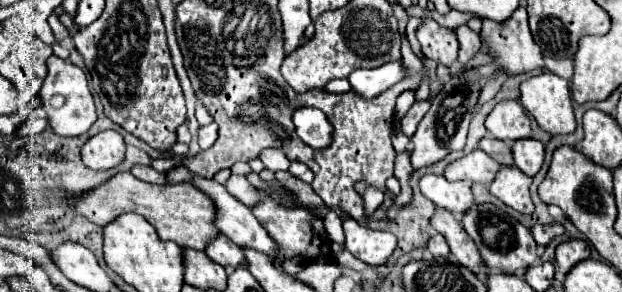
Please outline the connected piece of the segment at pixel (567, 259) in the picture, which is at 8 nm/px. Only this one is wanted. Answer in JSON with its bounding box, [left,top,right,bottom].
[556,238,590,274]

